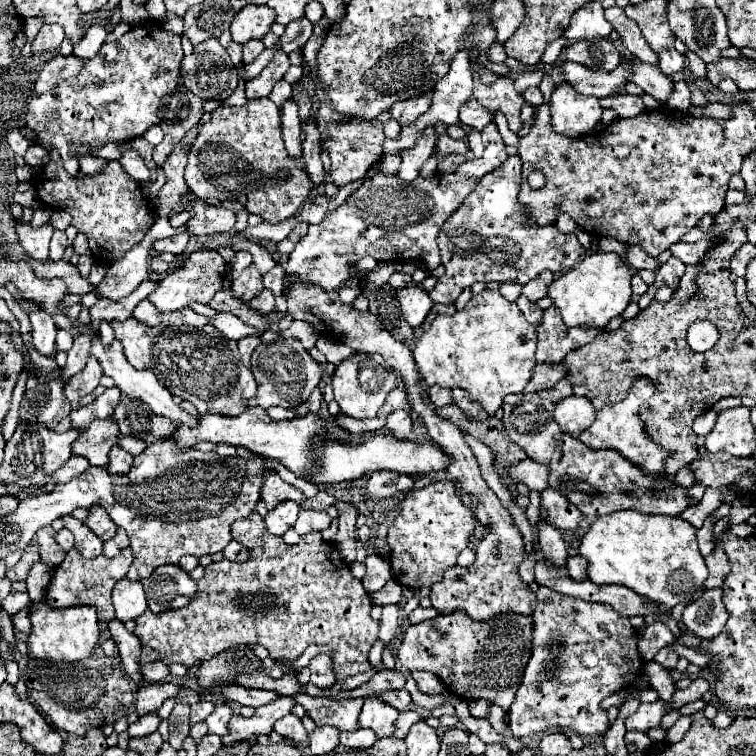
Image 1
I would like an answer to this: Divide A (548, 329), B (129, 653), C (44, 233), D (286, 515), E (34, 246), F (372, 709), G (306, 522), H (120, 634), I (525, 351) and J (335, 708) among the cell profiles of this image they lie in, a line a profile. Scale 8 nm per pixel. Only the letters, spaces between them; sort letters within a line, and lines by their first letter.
A
B H
C E
D
F
G
I
J

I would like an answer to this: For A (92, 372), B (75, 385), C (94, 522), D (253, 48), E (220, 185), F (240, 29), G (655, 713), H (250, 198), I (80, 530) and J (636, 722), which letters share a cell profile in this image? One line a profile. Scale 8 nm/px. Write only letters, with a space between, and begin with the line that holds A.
A B
C
D
E H
F
G J
I

